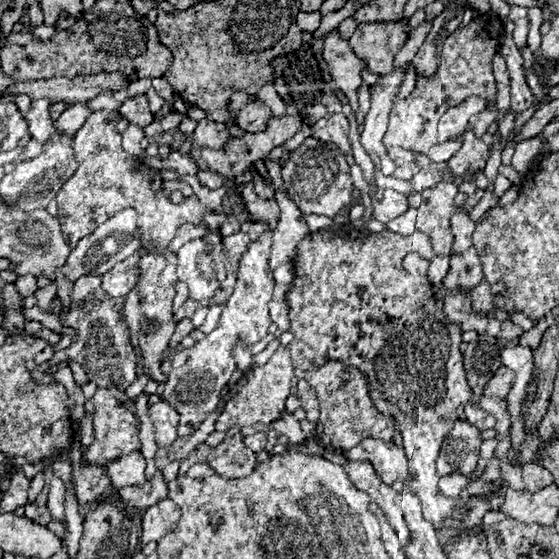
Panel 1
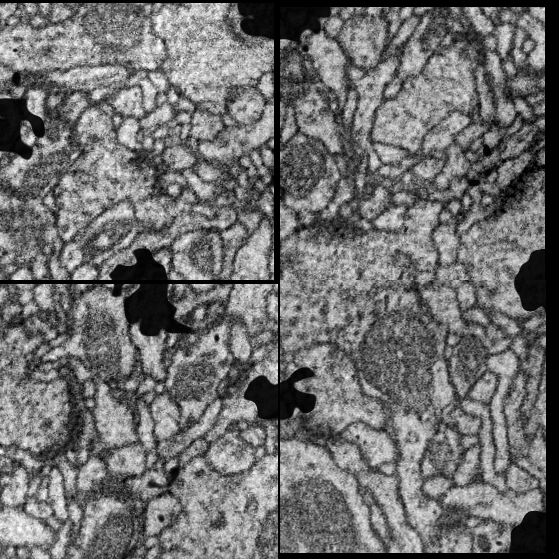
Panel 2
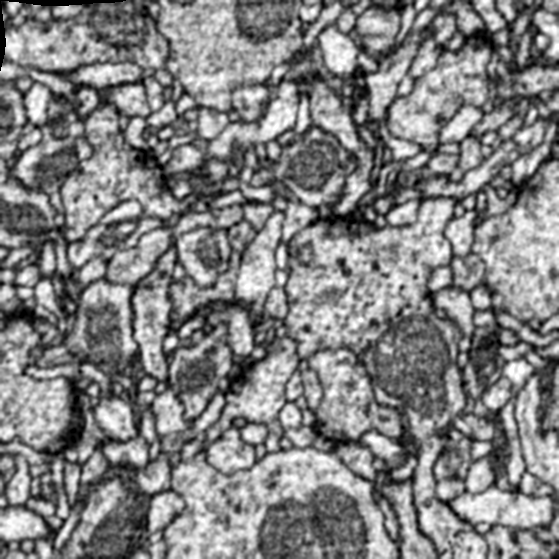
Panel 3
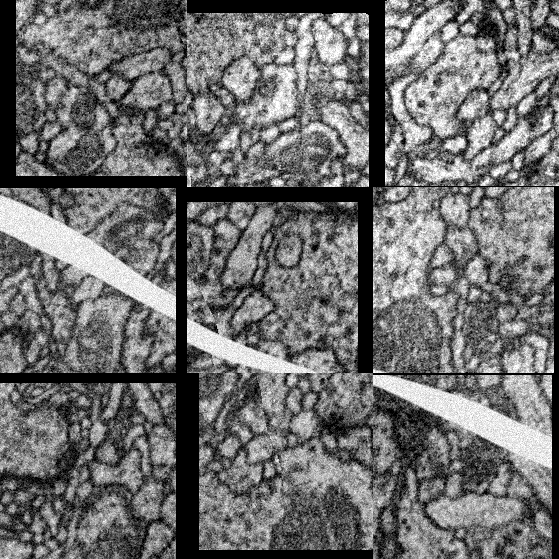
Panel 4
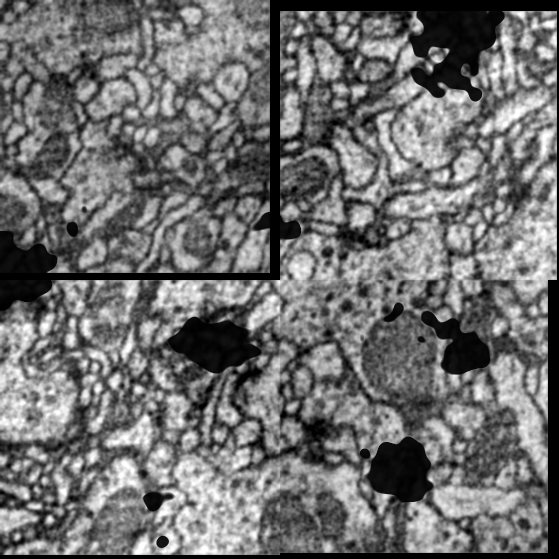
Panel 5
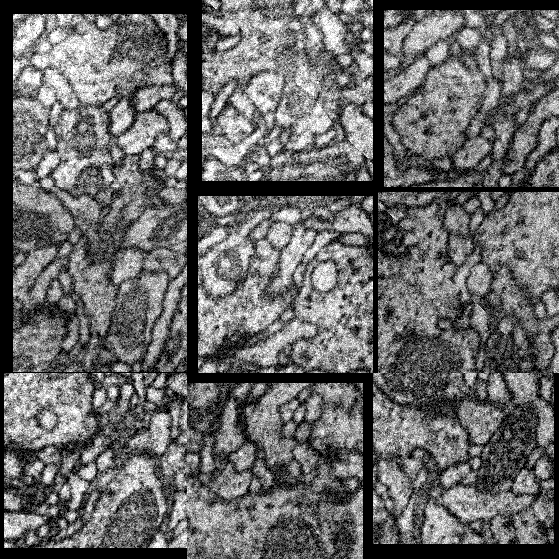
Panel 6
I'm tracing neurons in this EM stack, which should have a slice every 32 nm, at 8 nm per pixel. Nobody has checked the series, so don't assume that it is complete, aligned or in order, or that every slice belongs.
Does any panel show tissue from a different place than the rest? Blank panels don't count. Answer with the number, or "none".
none

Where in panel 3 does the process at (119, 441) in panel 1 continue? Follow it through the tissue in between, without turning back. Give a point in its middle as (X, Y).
(116, 419)

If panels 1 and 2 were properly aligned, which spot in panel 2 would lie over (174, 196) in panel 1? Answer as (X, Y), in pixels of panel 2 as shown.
(170, 188)

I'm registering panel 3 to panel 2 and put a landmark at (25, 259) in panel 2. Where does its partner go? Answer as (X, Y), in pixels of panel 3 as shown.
(31, 257)

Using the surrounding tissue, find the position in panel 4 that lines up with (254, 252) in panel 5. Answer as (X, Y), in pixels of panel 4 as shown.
(247, 258)

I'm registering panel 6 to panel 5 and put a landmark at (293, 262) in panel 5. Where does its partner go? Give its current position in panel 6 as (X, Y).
(317, 272)

